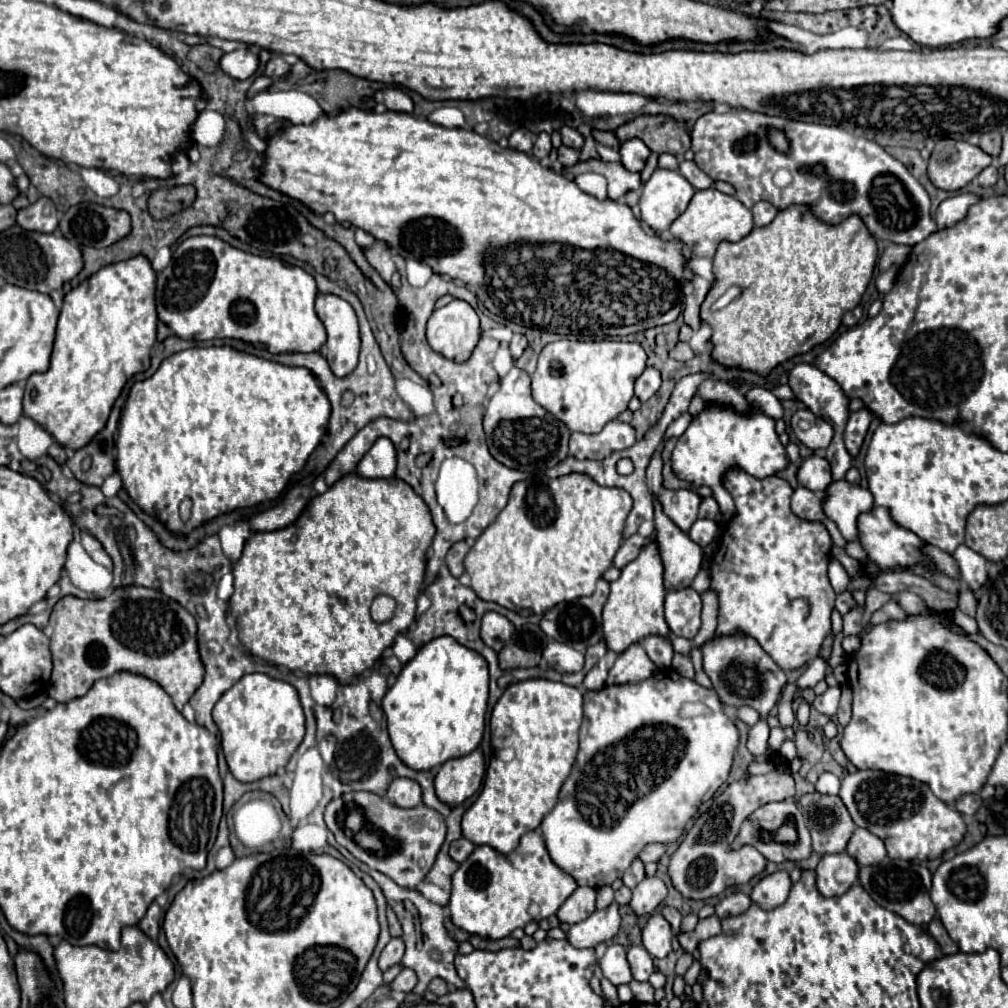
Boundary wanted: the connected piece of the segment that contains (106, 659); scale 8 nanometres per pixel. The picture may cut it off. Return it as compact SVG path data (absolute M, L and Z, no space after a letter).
M130 585L104 599L64 597L52 609L50 629L54 669L48 695L58 703L86 695L98 679L128 671L156 681L170 695L174 707L182 711L202 683L204 667L198 653L196 619L160 591Z

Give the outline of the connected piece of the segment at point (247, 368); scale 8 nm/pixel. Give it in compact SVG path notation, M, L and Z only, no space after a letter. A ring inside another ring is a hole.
M222 345L222 347L192 347L192 349L170 355L168 359L162 361L158 371L150 379L144 379L144 381L138 381L138 383L132 385L128 401L126 401L126 409L120 417L120 429L118 429L118 441L116 441L116 449L118 449L116 469L122 477L124 489L128 491L130 499L142 511L152 515L158 523L162 523L168 531L172 531L172 535L186 537L196 527L204 525L210 519L216 519L218 515L224 515L226 511L256 507L256 505L262 505L262 503L268 503L268 501L280 497L286 491L290 479L304 469L308 457L318 447L322 435L326 433L328 419L330 419L330 401L326 399L324 391L316 385L314 375L310 375L310 371L306 371L304 367L284 367L284 365L274 363L274 361L266 361L266 359L260 359L260 357L254 357L254 355L248 355L248 353L234 351L228 345ZM184 499L192 501L192 517L190 517L188 523L182 523L180 515L178 515L178 505Z

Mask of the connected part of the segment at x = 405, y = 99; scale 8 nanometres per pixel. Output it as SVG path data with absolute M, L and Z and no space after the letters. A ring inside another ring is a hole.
M400 87L380 89L380 91L376 91L374 99L376 99L376 103L384 103L386 109L396 111L396 113L412 113L414 111L412 99Z

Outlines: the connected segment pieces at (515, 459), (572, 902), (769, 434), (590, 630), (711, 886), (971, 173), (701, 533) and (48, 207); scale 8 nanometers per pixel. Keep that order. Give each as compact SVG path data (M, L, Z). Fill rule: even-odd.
M512 367L512 371L504 379L500 379L500 389L486 407L484 433L490 455L502 465L516 471L532 473L546 467L550 469L570 457L568 427L534 401L528 373L516 367Z
M578 887L566 903L558 909L558 919L566 921L570 925L586 919L596 911L596 891L592 887Z
M710 405L698 417L692 419L688 429L678 437L672 453L672 469L680 479L694 485L708 485L714 491L714 499L720 505L724 521L734 515L734 501L728 489L724 489L724 475L728 469L740 467L754 477L768 477L782 471L788 465L786 451L774 431L774 419L762 411L752 409L750 415L738 415L724 405Z
M598 579L596 591L592 595L552 607L540 621L542 631L554 641L566 643L578 651L586 651L590 645L596 645L602 639L602 607L608 601L608 595L610 595L610 583L606 579Z
M772 755L774 771L760 777L746 777L738 783L728 785L720 795L714 797L714 803L694 821L692 829L686 833L680 847L670 857L668 875L672 879L674 889L684 899L710 899L722 895L732 885L744 885L752 877L760 875L766 869L766 857L752 845L742 845L740 849L732 849L730 845L740 833L742 823L762 805L774 801L786 801L796 795L796 785L792 771L786 767L786 759L782 755Z
M942 139L936 143L932 157L928 161L928 177L934 187L944 191L958 191L966 187L982 169L992 163L992 157L984 153L980 147L974 147L966 141ZM948 147L956 149L954 155L958 157L952 163L938 163L934 157L946 157Z
M696 519L694 525L690 527L688 535L690 535L690 539L694 543L698 543L700 547L706 547L706 545L710 545L716 539L718 525L712 519Z
M40 197L34 205L18 211L18 225L26 231L54 233L58 229L56 207L48 197Z

